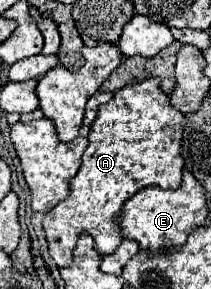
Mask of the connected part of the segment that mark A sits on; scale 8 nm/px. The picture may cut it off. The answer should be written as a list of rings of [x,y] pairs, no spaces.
[[[157,77],[119,89],[109,103],[99,107],[99,115],[87,137],[89,145],[83,153],[81,169],[71,179],[71,193],[43,219],[49,253],[59,267],[69,265],[81,233],[89,233],[95,239],[95,249],[101,255],[113,253],[123,241],[117,217],[133,193],[149,185],[161,189],[177,189],[181,185],[183,127],[183,113],[171,107],[169,97],[159,89]]]

